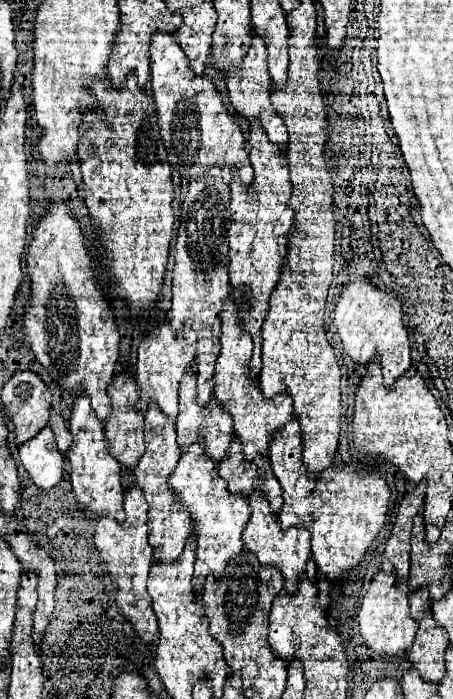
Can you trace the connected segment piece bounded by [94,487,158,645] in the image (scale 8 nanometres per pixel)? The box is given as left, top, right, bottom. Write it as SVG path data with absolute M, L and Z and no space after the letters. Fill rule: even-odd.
M132 487L130 491L126 491L124 507L126 507L126 521L122 525L118 525L112 517L104 517L98 521L96 533L94 533L94 545L96 549L108 549L100 553L100 557L108 565L110 579L114 585L112 593L114 593L114 601L118 609L132 623L138 637L146 645L154 645L158 625L156 625L154 611L150 609L150 595L146 593L146 579L152 567L152 549L148 545L148 533L146 533L148 531L146 529L146 499L142 497L142 491L138 487ZM100 527L106 527L102 537L100 537Z

